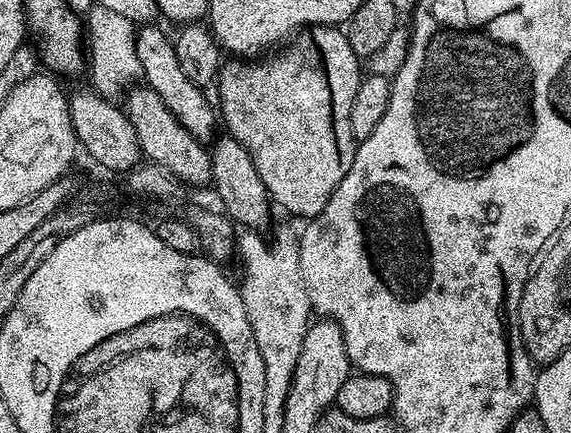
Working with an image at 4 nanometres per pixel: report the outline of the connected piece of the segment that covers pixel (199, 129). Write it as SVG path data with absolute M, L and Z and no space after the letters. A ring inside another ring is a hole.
M142 24L137 27L134 39L136 40L136 56L140 56L140 68L145 85L158 93L160 100L168 104L168 112L172 112L172 116L176 116L176 120L180 120L180 124L184 124L184 128L188 128L188 132L196 136L196 140L200 140L203 144L213 143L216 137L215 107L211 99L209 102L202 95L205 94L203 87L197 86L184 76L184 71L180 68L180 63L176 58L176 48L171 35L166 35L158 24Z

